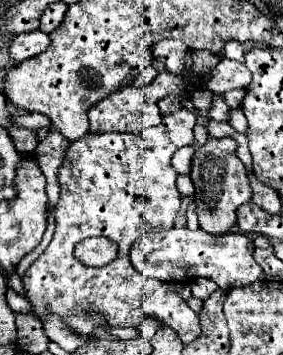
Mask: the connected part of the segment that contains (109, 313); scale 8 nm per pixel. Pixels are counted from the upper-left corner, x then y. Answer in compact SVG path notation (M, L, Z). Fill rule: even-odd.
M182 107L178 113L170 113L170 115L162 117L162 123L160 123L160 125L156 125L156 127L152 127L152 129L146 129L146 131L142 131L142 133L102 133L102 135L90 135L90 133L88 133L88 135L84 135L82 139L74 141L74 143L68 147L68 151L66 151L66 155L64 155L64 161L62 161L62 167L58 169L60 201L58 201L58 205L56 205L56 231L54 231L54 239L50 241L48 249L32 263L30 269L22 275L22 285L24 285L24 291L26 291L26 299L30 301L32 311L34 311L34 315L36 315L38 319L46 321L48 315L56 315L56 317L58 317L68 329L72 329L78 337L88 337L88 339L94 339L94 331L96 331L98 327L102 327L102 329L116 329L116 327L138 327L138 325L140 325L142 315L144 315L144 313L142 313L142 297L144 297L144 283L146 283L146 279L144 279L136 269L132 269L132 263L130 263L130 259L128 259L128 249L130 249L130 245L132 245L138 237L150 233L150 231L166 231L166 229L170 229L170 227L174 225L174 217L178 215L182 201L180 201L180 191L178 191L178 187L176 187L176 177L178 177L178 173L176 173L176 169L172 167L172 155L174 155L174 151L178 151L180 147L190 145L190 143L194 141L194 133L192 133L192 127L194 127L194 125L196 125L196 115L194 115L190 109L184 109L184 107ZM86 237L108 237L108 239L114 239L114 241L118 243L118 255L116 255L116 259L110 261L110 263L104 265L104 267L86 267L86 265L82 265L82 263L74 257L74 245L76 245L78 241L86 239Z

